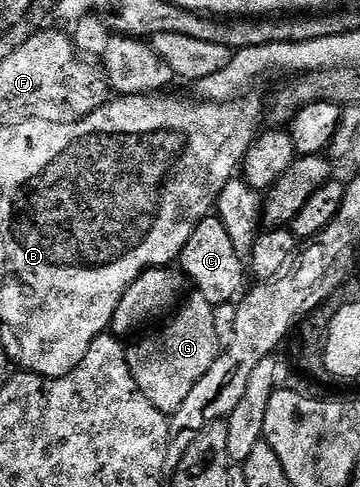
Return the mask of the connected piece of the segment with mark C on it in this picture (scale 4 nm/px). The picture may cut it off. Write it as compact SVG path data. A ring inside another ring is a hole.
M217 214L205 216L196 226L196 230L192 230L192 238L188 238L180 257L180 268L187 281L193 287L194 284L198 287L195 288L197 295L208 298L212 305L237 301L243 291L242 283L246 276L248 280L243 257L232 246L232 238L228 238L228 230L224 230L224 224Z

